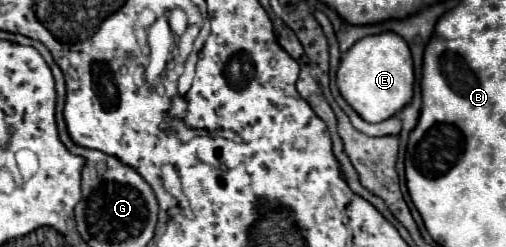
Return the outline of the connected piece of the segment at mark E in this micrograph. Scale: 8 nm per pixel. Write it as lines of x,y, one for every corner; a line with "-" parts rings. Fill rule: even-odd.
394,32
366,36
358,40
340,62
336,84
342,98
370,122
382,122
410,104
414,96
414,64
408,44

